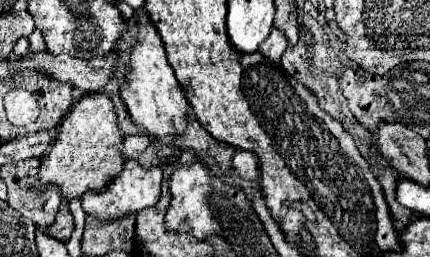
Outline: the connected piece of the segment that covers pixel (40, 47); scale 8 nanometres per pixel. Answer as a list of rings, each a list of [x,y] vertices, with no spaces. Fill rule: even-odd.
[[[35,29],[29,37],[29,45],[31,45],[31,51],[29,53],[39,53],[39,51],[45,51],[45,39],[43,39],[43,33],[39,29]]]

